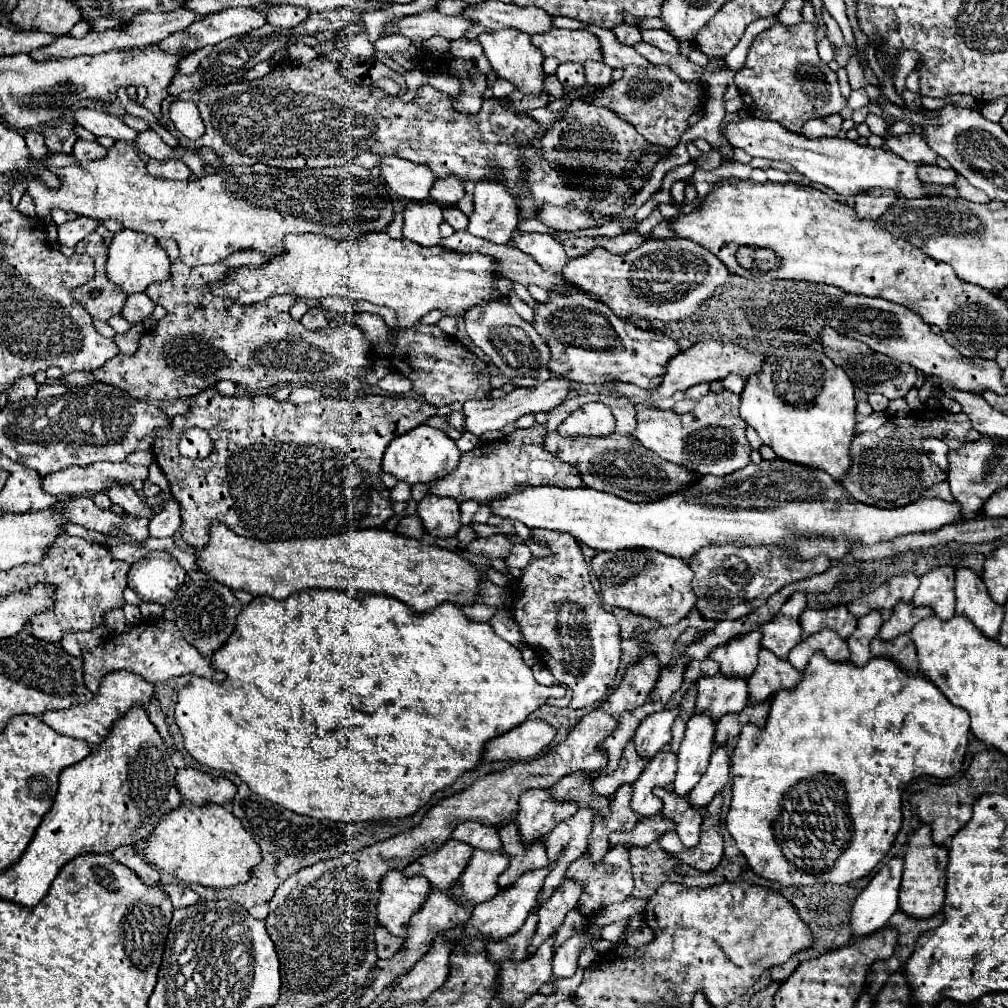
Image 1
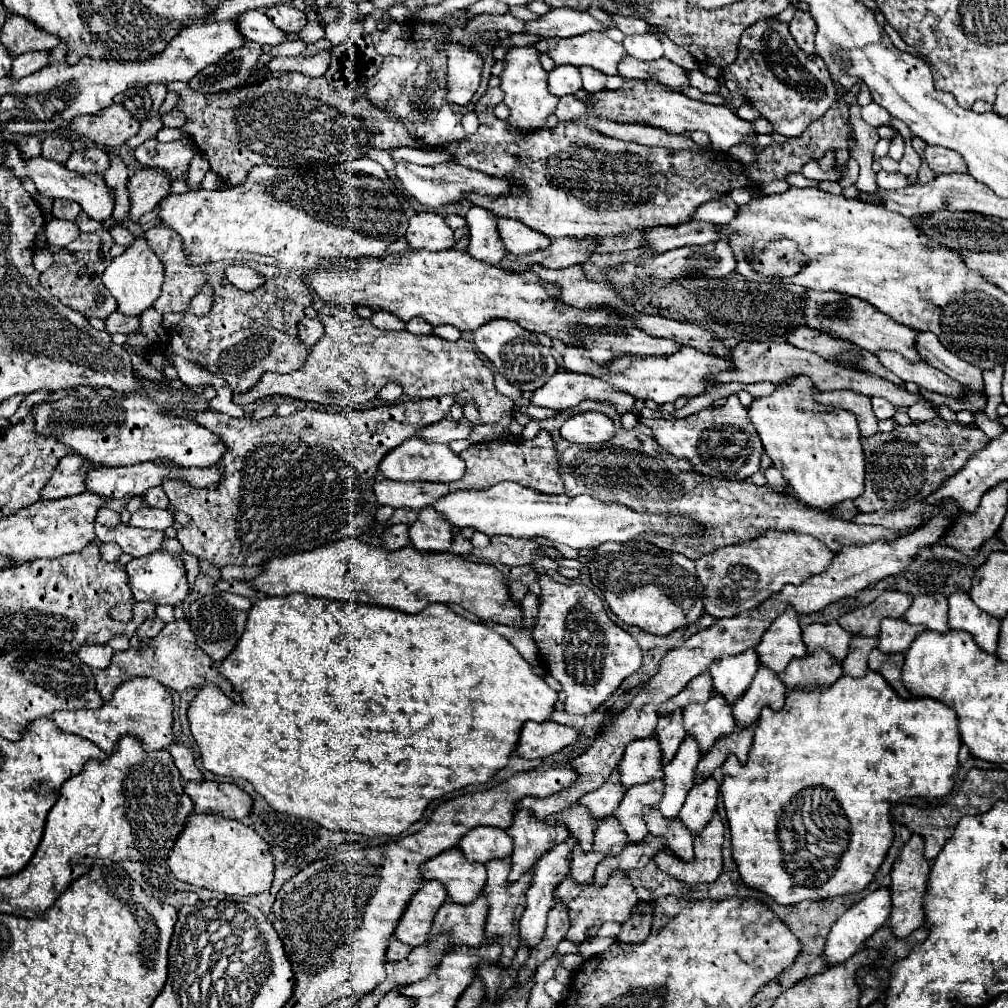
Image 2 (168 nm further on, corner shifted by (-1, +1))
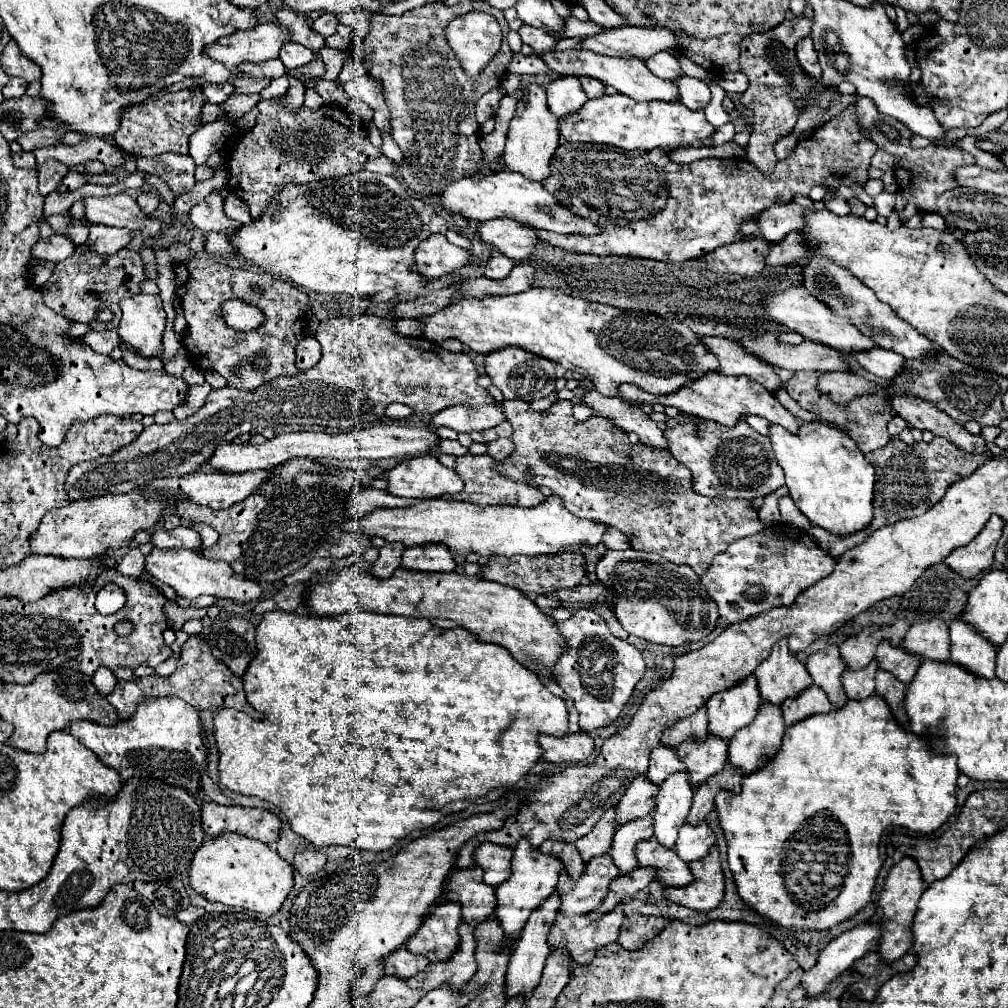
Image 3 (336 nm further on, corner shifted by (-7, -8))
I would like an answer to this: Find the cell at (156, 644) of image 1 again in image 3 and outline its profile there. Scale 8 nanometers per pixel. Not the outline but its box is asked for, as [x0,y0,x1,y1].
[106,634,262,720]

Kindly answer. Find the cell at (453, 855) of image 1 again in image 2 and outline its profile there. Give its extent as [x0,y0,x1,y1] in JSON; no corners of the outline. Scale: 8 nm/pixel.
[420,847,486,905]

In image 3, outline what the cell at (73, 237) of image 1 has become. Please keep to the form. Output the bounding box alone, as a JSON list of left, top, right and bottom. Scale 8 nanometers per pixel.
[32,234,76,262]

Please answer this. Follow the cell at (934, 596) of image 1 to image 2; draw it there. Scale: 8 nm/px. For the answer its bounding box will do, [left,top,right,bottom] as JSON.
[904,595,948,633]

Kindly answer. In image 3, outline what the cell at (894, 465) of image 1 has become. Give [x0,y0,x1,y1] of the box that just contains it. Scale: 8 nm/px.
[866,436,988,530]

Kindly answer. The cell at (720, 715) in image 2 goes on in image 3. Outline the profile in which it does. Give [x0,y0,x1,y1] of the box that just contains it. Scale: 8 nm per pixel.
[678,734,728,786]

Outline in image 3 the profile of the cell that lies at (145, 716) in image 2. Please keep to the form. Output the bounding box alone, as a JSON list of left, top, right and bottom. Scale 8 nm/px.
[68,698,206,796]

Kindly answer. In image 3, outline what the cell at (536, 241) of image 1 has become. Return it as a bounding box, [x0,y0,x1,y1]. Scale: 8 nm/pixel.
[478,220,538,262]

